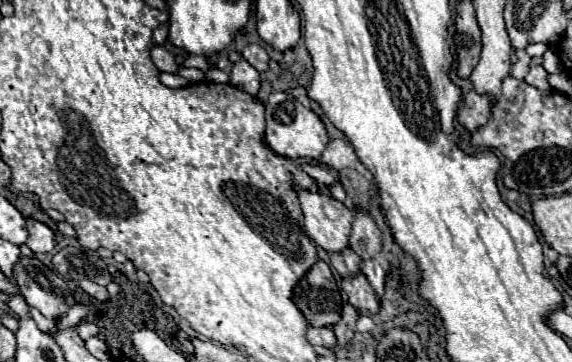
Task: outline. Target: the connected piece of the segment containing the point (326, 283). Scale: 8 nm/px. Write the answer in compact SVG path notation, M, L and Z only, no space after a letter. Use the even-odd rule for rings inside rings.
M317 261L293 289L293 303L309 325L327 327L341 319L341 295L325 261Z

